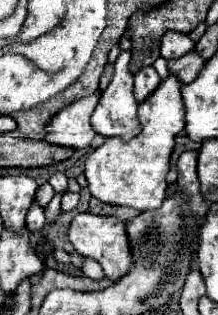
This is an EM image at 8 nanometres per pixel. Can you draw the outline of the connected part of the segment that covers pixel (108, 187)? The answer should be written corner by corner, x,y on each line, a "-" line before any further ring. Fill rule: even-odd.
167,77
153,93
151,97
147,97
137,111
137,119
141,125
141,133
137,137
133,137
131,141
121,141
119,137
113,139
105,139
105,143
101,147
97,147
85,161
85,177
89,183
89,191
95,199
99,199
101,203
107,205
123,205
123,207
133,207
139,211
147,211
147,209
157,209
163,201
165,201
165,191
167,191
167,181
165,175
169,171
169,157
175,145
175,135
183,131
185,123
185,107
183,107
183,99
181,99
181,83
177,77

